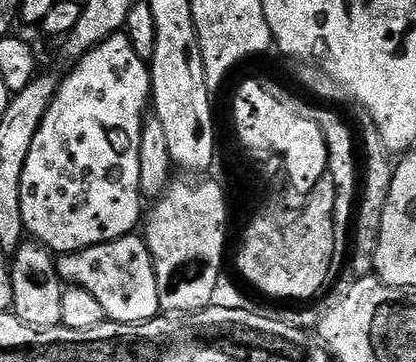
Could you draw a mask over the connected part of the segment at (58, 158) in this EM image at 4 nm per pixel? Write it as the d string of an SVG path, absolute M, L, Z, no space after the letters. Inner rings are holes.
M118 34L108 36L101 44L94 48L80 60L72 65L73 68L58 83L57 93L35 134L35 142L31 142L31 154L27 154L27 166L23 166L23 186L21 187L21 205L23 206L23 226L26 233L39 244L44 244L54 254L78 252L84 248L90 248L96 244L106 244L117 240L121 236L128 236L134 231L133 228L142 223L143 208L141 203L141 183L139 182L139 138L147 119L147 109L151 104L151 78L149 77L149 64L131 46L128 36Z

